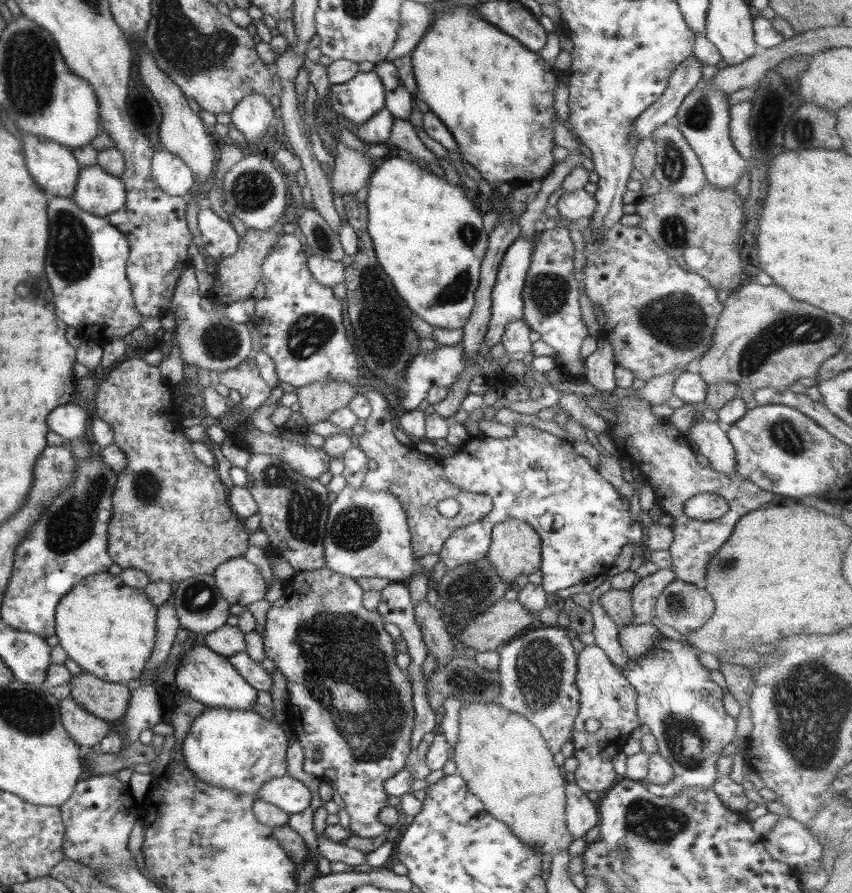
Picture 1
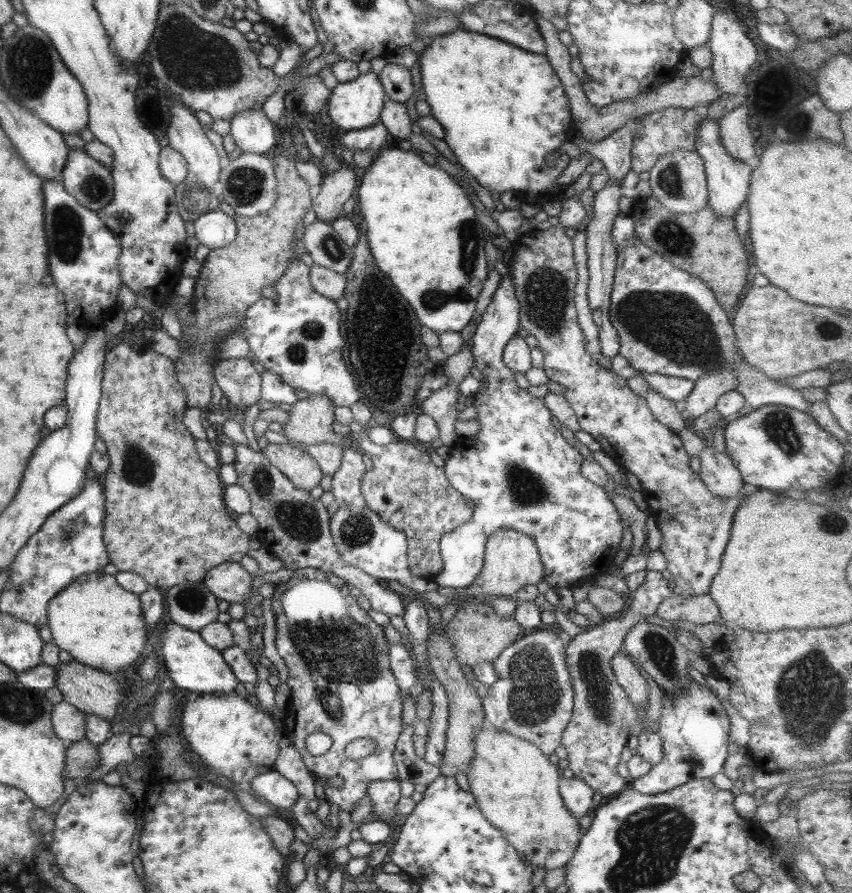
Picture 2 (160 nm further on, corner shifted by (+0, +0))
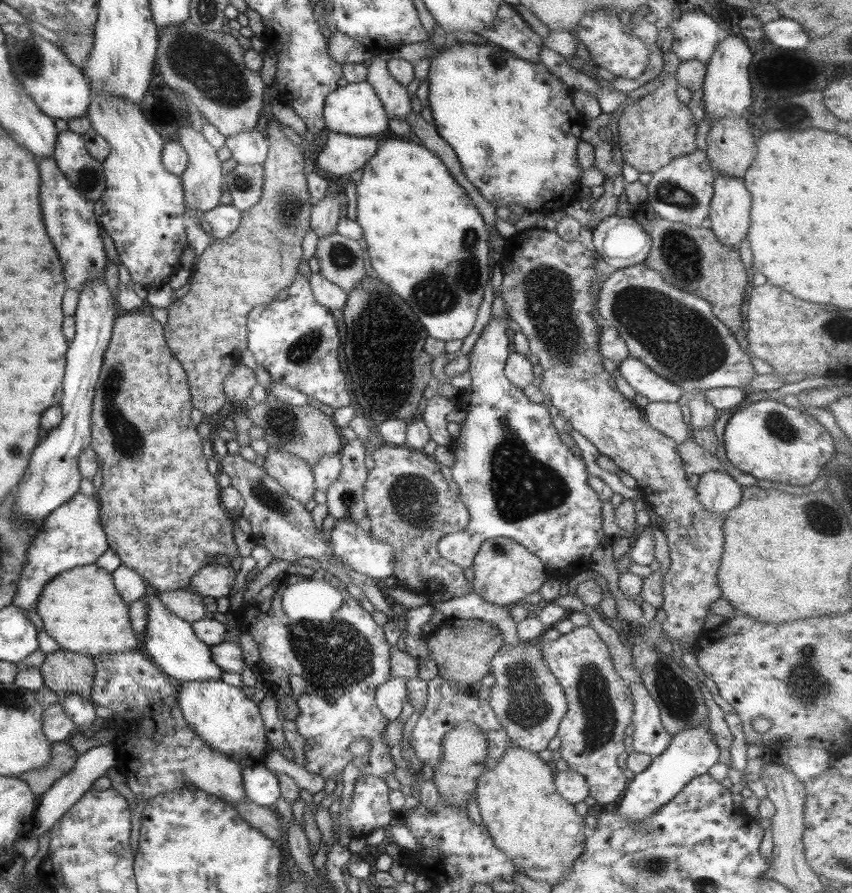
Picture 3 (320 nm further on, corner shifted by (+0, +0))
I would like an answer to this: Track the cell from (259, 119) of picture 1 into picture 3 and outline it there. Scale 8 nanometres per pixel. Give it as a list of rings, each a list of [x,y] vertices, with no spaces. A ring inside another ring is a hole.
[[[243,130],[239,135],[228,137],[225,147],[229,149],[231,158],[241,166],[262,164],[267,157],[267,140],[257,130]]]

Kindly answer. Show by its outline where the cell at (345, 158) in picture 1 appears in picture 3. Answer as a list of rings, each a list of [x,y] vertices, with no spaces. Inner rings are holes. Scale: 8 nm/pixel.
[[[341,191],[338,192],[337,197],[328,194],[323,200],[314,204],[309,216],[311,232],[314,232],[318,238],[335,233],[340,220],[339,212],[342,203]]]

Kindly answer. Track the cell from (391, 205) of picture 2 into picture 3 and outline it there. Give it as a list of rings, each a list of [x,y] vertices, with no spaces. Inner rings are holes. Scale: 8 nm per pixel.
[[[384,135],[377,144],[375,154],[362,166],[362,175],[359,184],[356,185],[356,204],[357,217],[355,221],[361,228],[362,238],[367,244],[367,256],[375,277],[379,278],[385,286],[389,286],[389,290],[393,294],[397,294],[409,306],[409,310],[417,316],[428,336],[435,340],[442,340],[444,343],[450,340],[463,340],[473,328],[475,312],[477,312],[477,307],[481,302],[483,288],[490,278],[492,260],[490,259],[491,250],[488,245],[488,231],[481,214],[475,209],[474,204],[462,189],[462,186],[457,186],[455,180],[445,170],[445,166],[441,164],[441,160],[438,160],[437,156],[433,156],[429,150],[425,150],[415,139],[400,139],[399,137],[393,138]]]

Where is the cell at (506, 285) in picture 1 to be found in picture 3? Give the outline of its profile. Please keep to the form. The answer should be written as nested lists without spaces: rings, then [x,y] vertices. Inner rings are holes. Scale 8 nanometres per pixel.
[[[489,319],[486,327],[483,329],[481,335],[476,339],[472,346],[471,352],[469,352],[469,367],[466,370],[470,374],[470,383],[467,389],[460,390],[454,398],[453,405],[457,409],[462,409],[465,412],[465,418],[462,422],[458,423],[459,426],[459,435],[453,439],[451,446],[451,451],[453,453],[453,466],[450,466],[450,472],[453,479],[453,482],[457,484],[459,488],[459,495],[457,497],[465,505],[467,509],[469,520],[467,526],[465,527],[464,532],[457,532],[453,534],[447,534],[443,538],[439,539],[437,543],[437,553],[447,560],[450,565],[457,566],[461,570],[465,570],[467,567],[473,564],[472,558],[475,557],[475,553],[478,552],[479,545],[484,540],[496,539],[497,537],[503,537],[507,539],[514,540],[517,544],[520,544],[521,547],[525,548],[525,551],[534,554],[539,561],[543,564],[545,571],[549,576],[553,576],[560,579],[569,579],[571,576],[579,574],[579,572],[585,572],[591,570],[591,552],[595,550],[595,545],[599,541],[605,541],[605,536],[603,531],[601,531],[601,502],[597,498],[593,489],[588,485],[588,475],[585,471],[585,465],[582,459],[575,457],[569,448],[565,447],[561,441],[559,441],[559,436],[554,426],[551,424],[551,410],[544,403],[533,403],[529,398],[523,395],[522,391],[518,388],[515,388],[508,380],[505,378],[503,369],[505,367],[505,362],[507,357],[512,350],[511,339],[505,335],[505,329],[508,326],[497,319]]]

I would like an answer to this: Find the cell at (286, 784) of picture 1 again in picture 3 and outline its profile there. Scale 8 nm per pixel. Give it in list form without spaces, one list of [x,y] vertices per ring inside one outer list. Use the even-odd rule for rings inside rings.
[[[249,765],[240,769],[242,787],[247,801],[271,807],[280,796],[275,775],[264,765]]]

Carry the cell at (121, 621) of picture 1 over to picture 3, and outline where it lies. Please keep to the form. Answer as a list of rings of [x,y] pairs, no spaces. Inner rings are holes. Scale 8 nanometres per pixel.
[[[95,564],[69,568],[53,576],[38,593],[35,611],[43,621],[42,629],[66,651],[94,658],[100,652],[114,653],[137,648],[137,636],[133,634],[132,627],[129,625],[128,605],[115,591],[110,572],[97,568]]]

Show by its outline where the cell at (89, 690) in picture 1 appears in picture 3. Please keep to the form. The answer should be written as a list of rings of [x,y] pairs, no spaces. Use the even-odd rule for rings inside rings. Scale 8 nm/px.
[[[65,649],[45,653],[38,668],[43,687],[53,692],[59,700],[77,694],[90,701],[93,686],[93,659],[90,656]]]

